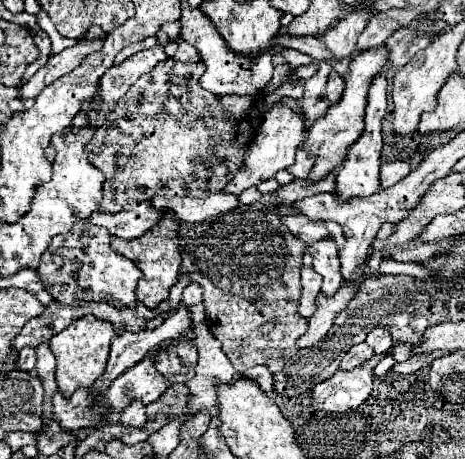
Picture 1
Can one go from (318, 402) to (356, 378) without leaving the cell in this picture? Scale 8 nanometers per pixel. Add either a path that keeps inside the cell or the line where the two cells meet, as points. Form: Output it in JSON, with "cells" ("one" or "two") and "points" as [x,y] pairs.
{"cells":"one","points":[[342,377]]}

